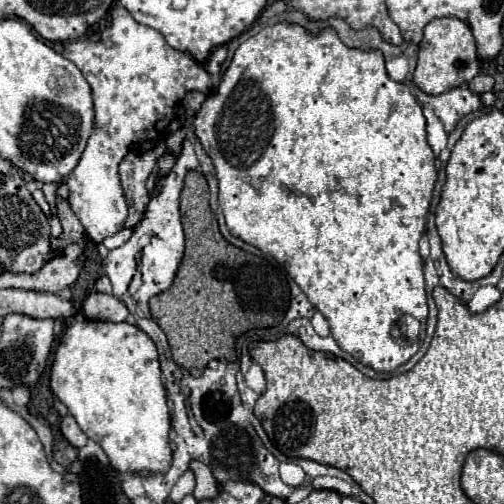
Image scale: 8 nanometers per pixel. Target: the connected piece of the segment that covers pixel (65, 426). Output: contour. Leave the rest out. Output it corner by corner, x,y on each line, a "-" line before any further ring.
68,414
68,416
64,416
62,418
62,424
60,424
60,428
62,428
62,434
66,436
66,440
72,444
72,446
76,446
76,448
82,448
82,446
86,446
86,442
88,442
88,436
80,430
80,426
76,424
76,420

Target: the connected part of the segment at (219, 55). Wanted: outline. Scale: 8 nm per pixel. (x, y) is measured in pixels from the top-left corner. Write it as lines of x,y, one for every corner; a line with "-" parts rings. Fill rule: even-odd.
114,6
112,26
104,30
102,38
96,44
90,39
72,40
64,46
62,54
80,68
80,72
84,74
86,82
92,88
92,98
94,98
94,130
88,138
88,144
80,156
78,166
68,176
66,182
70,188
68,202
74,214
78,216
78,220
82,222
82,226
86,228
86,234
100,244
104,238
120,232
128,216
128,206
122,194
122,184
118,174
118,162
126,156
128,150
138,148
144,140
156,140
158,132
166,130
168,122
174,118
174,104
182,100
187,92
210,92
218,88
222,62
226,60
226,48
224,46
216,48
206,62
198,64
196,58
192,58
190,54
170,48
158,30
138,24
126,8

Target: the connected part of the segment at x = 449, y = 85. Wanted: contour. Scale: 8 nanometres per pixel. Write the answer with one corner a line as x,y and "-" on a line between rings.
438,18
424,28
424,38
418,50
418,66
414,72
414,84
426,94
444,94
470,82
484,68
484,60
476,52
474,36
466,22
458,18

